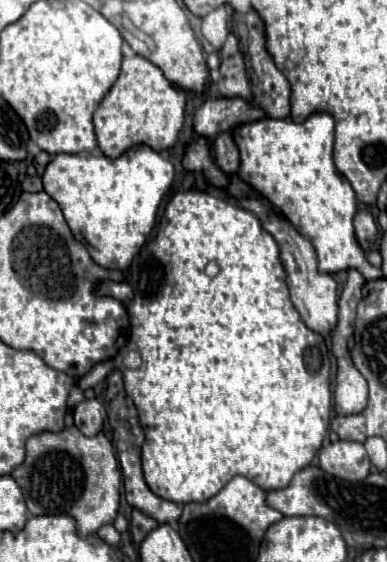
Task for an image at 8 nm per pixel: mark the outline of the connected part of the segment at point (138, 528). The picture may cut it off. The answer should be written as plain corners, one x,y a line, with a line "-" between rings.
132,510
132,520
130,520
130,534
132,534
132,538
134,538
134,544
138,546
142,540
144,540
144,536
150,532
150,530
154,530
158,526
158,522
154,520
154,518
150,518
150,516
146,516
146,514
142,514
140,510

